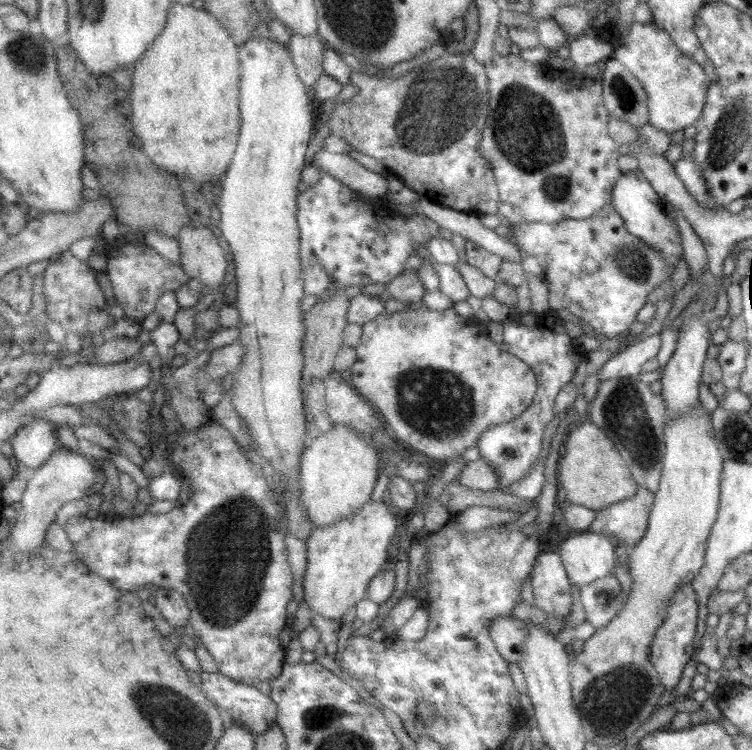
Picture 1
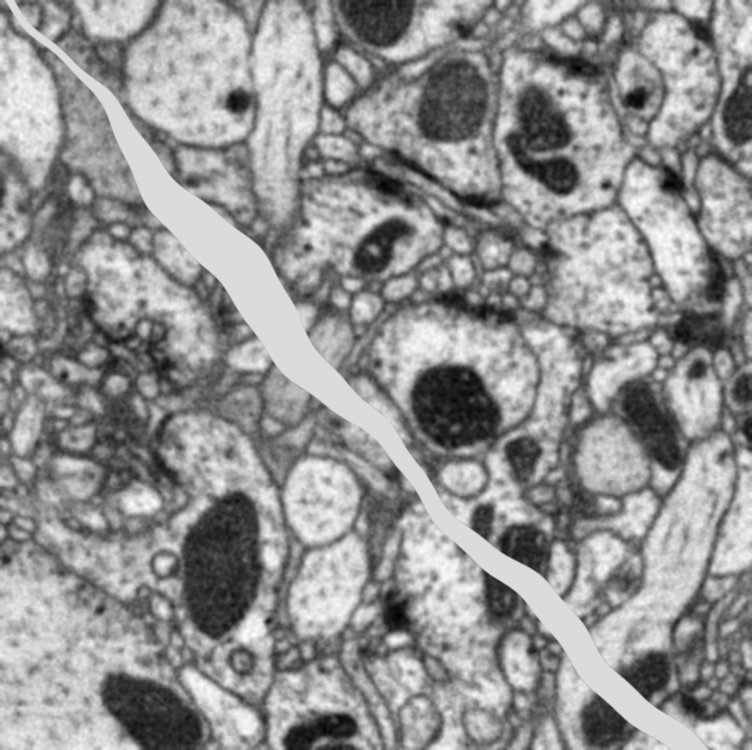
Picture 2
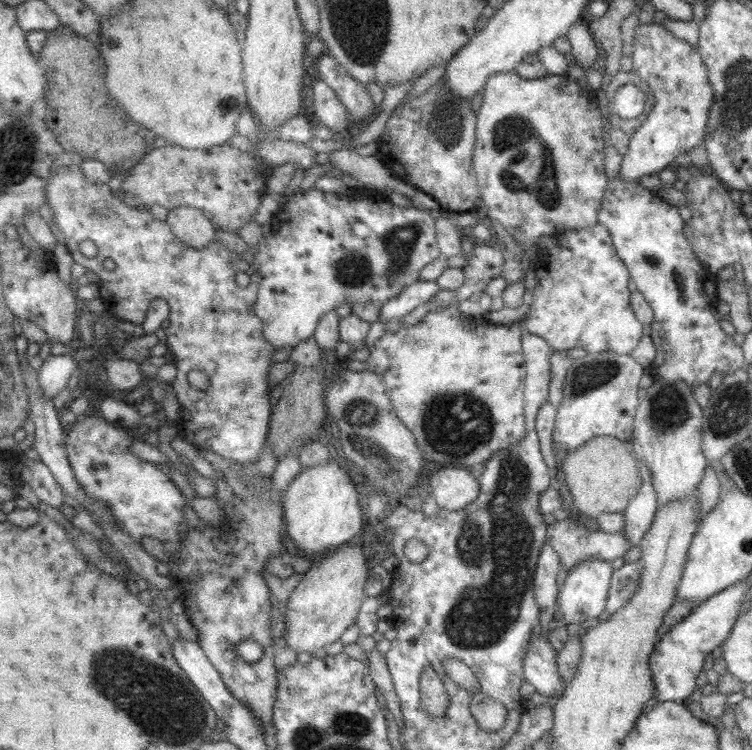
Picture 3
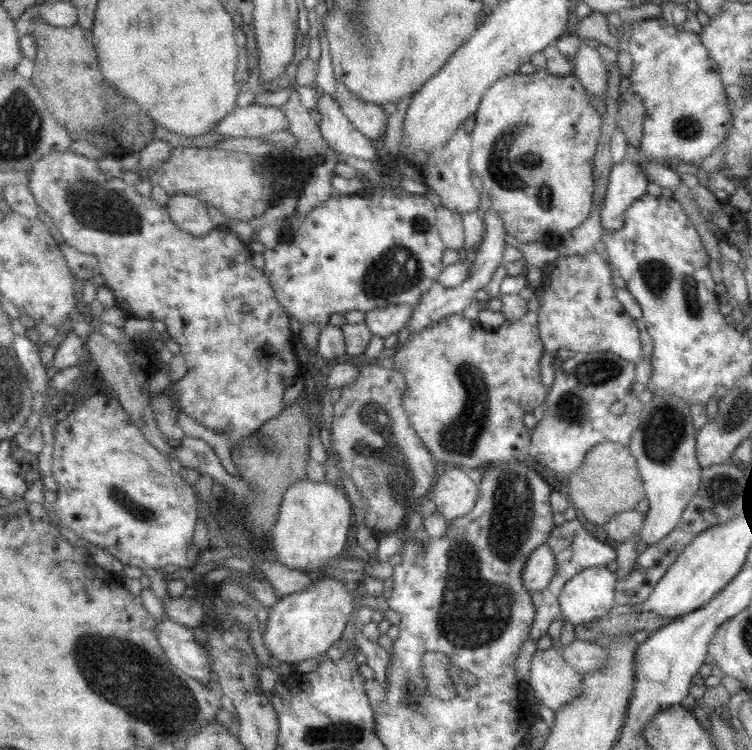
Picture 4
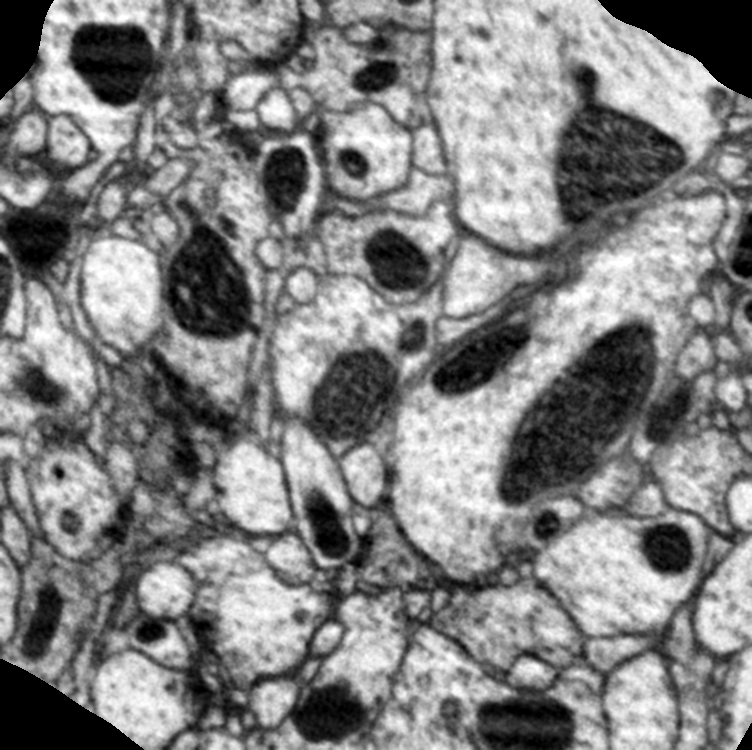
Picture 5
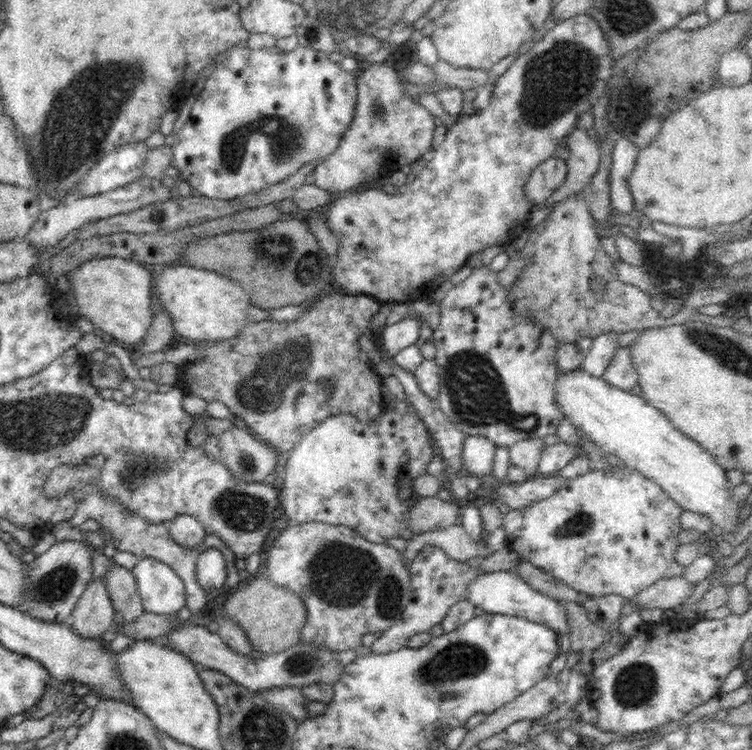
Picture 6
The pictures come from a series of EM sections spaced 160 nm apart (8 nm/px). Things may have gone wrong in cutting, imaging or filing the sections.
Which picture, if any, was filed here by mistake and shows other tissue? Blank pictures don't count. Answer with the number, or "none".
5

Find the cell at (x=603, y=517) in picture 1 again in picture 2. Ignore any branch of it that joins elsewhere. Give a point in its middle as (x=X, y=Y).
(x=639, y=510)

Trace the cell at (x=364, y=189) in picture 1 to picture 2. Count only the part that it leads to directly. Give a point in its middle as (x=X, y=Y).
(x=331, y=146)

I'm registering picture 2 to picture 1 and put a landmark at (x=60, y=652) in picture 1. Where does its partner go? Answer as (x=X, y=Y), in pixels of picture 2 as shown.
(x=50, y=661)

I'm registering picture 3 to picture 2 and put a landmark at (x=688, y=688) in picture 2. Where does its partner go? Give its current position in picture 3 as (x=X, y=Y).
(x=678, y=697)

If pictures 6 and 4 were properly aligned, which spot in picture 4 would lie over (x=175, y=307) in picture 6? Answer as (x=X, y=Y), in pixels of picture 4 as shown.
(x=305, y=575)

